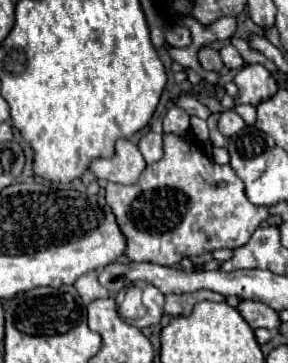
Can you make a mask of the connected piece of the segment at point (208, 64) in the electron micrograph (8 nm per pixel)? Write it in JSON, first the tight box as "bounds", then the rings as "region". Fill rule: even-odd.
{"bounds":[198,48,222,72],"region":[[[202,48],[200,52],[198,52],[198,60],[200,60],[200,64],[202,64],[202,68],[204,70],[214,70],[214,72],[220,72],[222,70],[222,58],[220,58],[220,54],[218,54],[218,50],[214,50],[214,48]]]}

